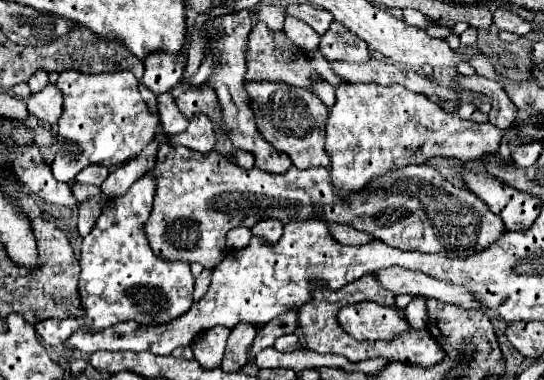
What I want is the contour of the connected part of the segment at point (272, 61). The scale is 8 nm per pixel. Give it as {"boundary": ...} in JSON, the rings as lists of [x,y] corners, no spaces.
{"boundary":[[[256,23],[248,37],[246,49],[246,81],[280,81],[288,85],[298,85],[310,89],[310,79],[320,79],[320,75],[310,67],[306,53],[298,49],[284,31],[270,31],[264,23]]]}

